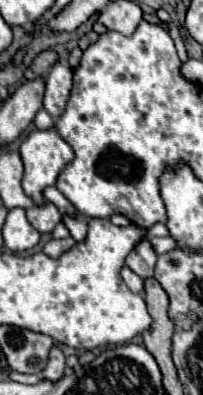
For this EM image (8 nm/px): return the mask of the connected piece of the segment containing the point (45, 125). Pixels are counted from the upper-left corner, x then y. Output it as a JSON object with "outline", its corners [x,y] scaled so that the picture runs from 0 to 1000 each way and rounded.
{"outline":[[[197,273],[197,278],[187,278],[187,289],[177,289],[177,299],[167,299],[167,314],[177,314],[177,324],[187,324],[187,329],[266,324],[266,304],[256,304],[256,294],[246,294],[217,273]]]}

